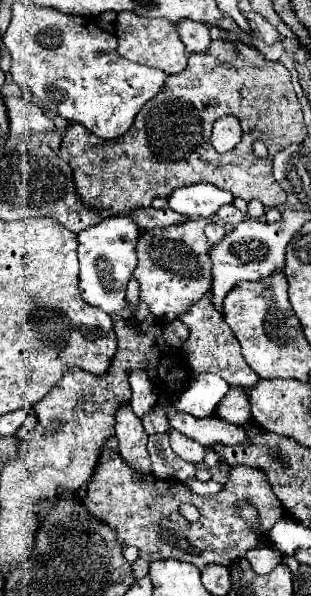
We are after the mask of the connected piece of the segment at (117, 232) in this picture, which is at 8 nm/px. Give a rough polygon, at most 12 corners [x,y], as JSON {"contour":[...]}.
{"contour":[[106,218],[78,234],[78,288],[130,318],[126,284],[138,226]]}

